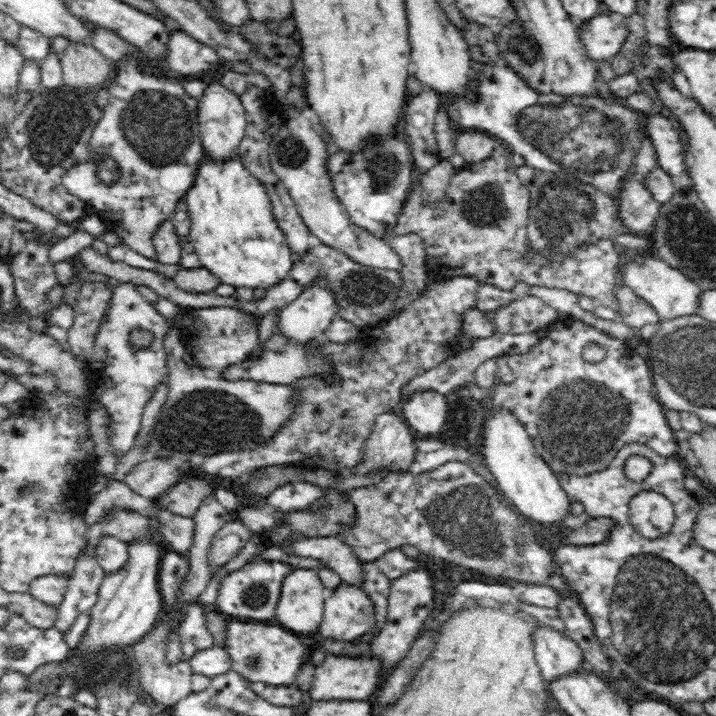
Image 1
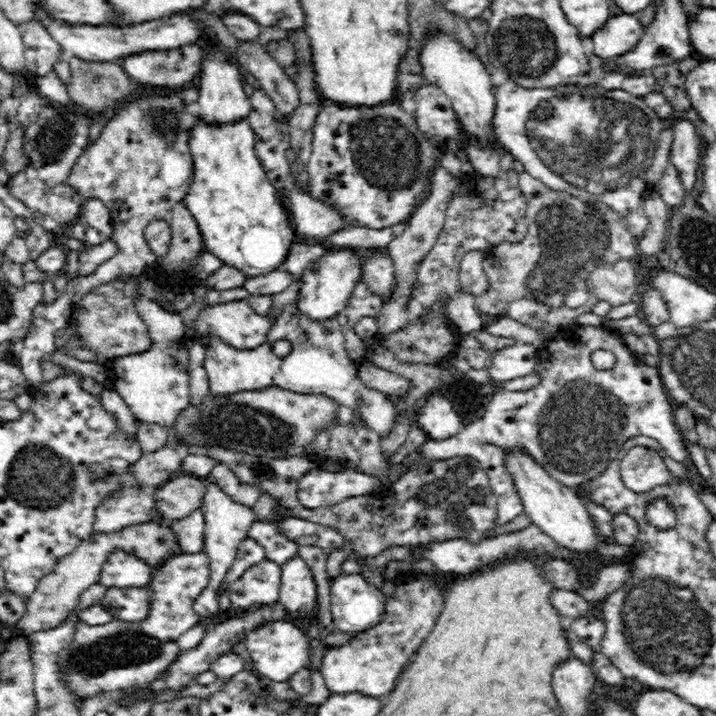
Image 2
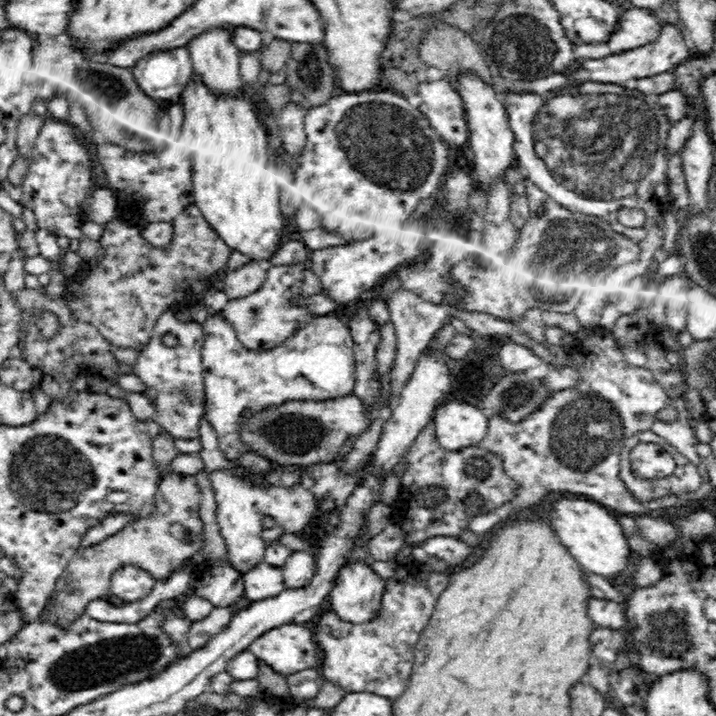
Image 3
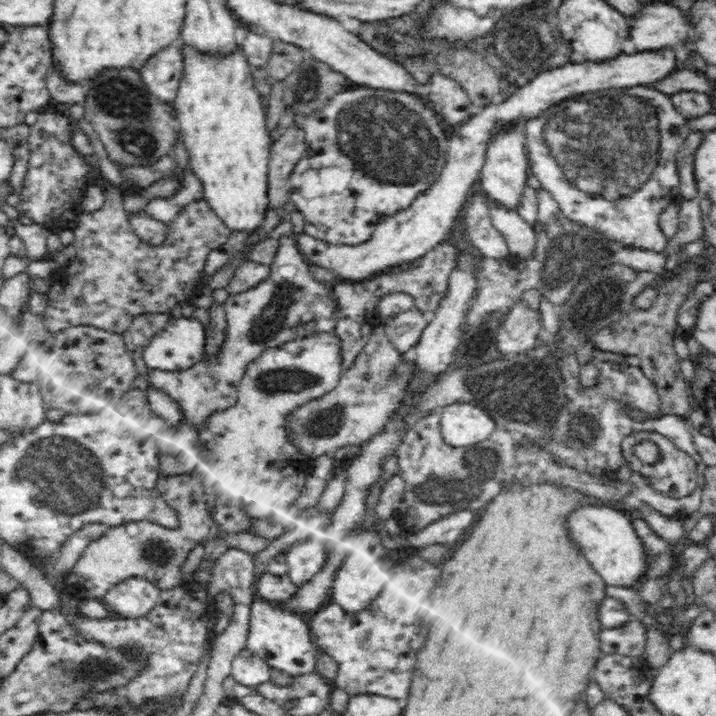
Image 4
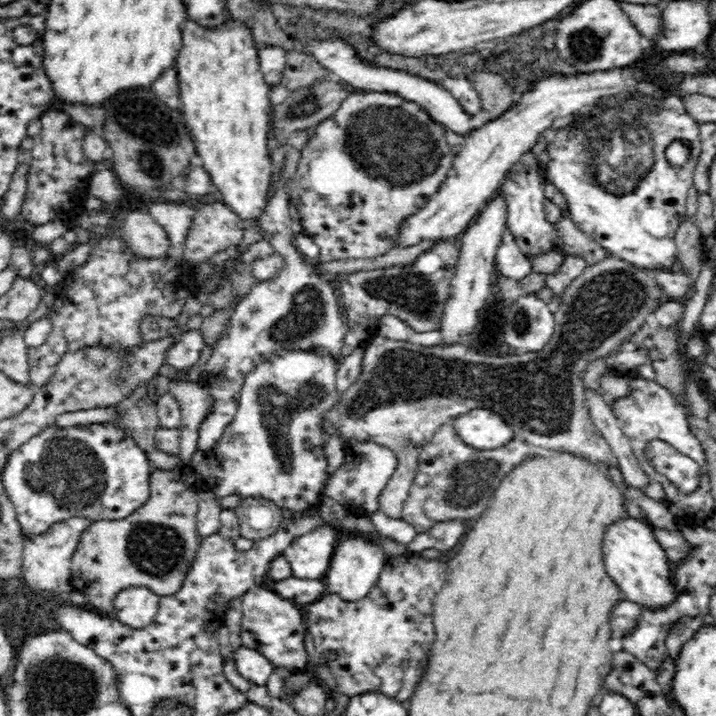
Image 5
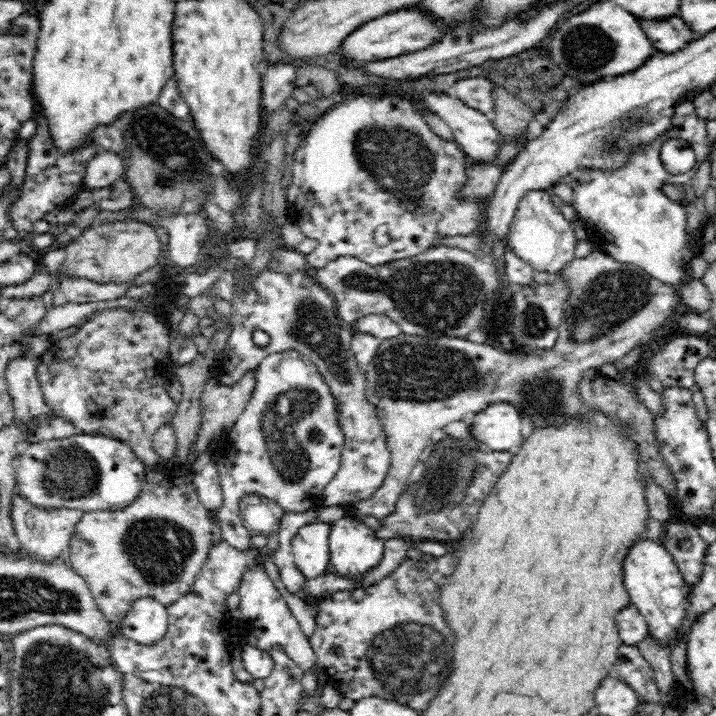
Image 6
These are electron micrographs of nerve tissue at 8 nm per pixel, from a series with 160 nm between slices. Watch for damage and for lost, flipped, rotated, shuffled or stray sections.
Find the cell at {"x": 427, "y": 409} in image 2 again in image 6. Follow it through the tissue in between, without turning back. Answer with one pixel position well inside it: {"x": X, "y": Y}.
{"x": 499, "y": 428}

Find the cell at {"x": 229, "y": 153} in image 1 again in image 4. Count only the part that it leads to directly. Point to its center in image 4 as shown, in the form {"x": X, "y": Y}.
{"x": 209, "y": 27}

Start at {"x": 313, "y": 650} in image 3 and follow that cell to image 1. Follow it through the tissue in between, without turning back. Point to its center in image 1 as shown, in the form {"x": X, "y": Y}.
{"x": 259, "y": 653}

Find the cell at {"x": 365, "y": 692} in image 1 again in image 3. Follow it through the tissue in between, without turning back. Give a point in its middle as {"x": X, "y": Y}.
{"x": 377, "y": 657}

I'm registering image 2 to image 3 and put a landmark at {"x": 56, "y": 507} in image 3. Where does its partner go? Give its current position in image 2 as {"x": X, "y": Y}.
{"x": 53, "y": 506}

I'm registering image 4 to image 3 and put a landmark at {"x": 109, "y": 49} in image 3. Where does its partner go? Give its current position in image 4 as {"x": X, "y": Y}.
{"x": 108, "y": 47}

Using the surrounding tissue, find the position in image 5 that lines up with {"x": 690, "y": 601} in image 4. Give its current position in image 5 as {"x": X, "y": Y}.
{"x": 694, "y": 604}

